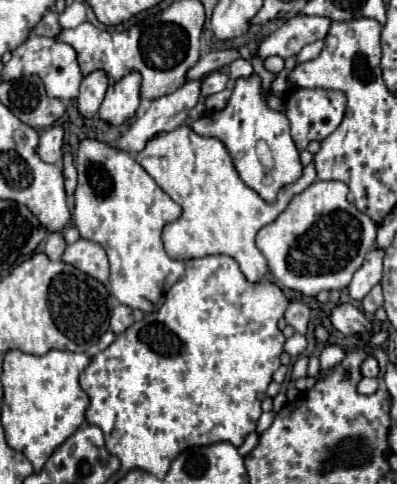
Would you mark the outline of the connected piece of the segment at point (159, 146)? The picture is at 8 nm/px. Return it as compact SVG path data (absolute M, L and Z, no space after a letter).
M182 124L174 132L152 138L142 152L134 154L134 158L156 184L182 206L182 216L176 222L166 224L162 232L162 242L170 258L186 262L210 254L226 254L240 264L248 282L256 284L268 278L266 258L256 248L254 238L258 230L274 222L286 206L280 206L278 202L268 204L248 188L220 140L198 136L192 128Z

